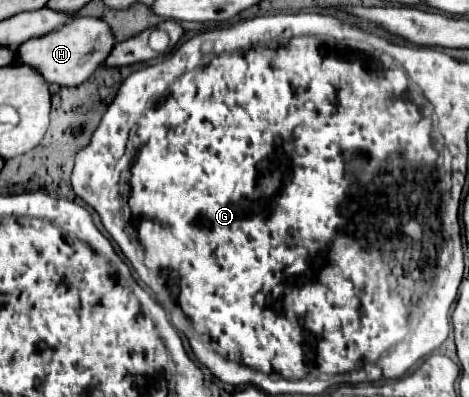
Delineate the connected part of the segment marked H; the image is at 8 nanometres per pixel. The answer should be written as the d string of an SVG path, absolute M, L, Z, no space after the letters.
M84 17L84 19L72 19L60 29L50 31L50 35L42 35L22 43L16 49L16 63L32 67L50 85L56 83L62 87L74 87L84 83L104 63L112 47L114 47L114 37L110 27L100 19Z

